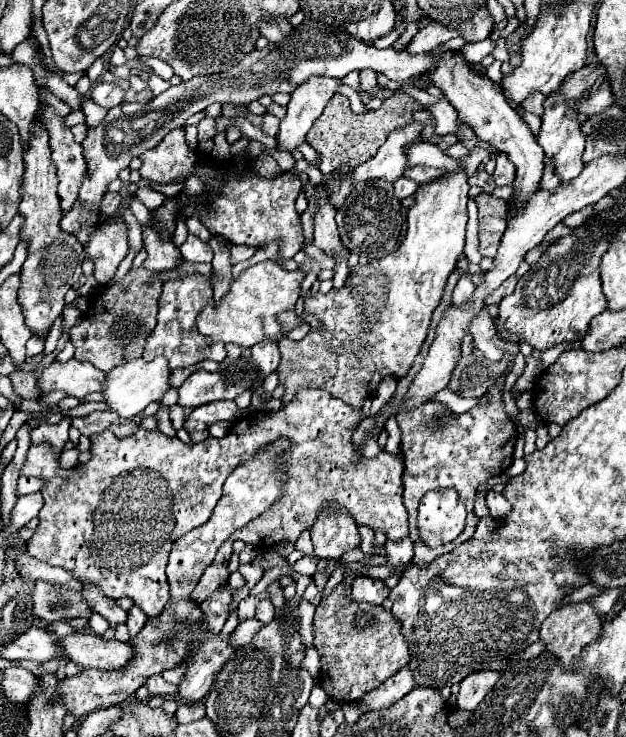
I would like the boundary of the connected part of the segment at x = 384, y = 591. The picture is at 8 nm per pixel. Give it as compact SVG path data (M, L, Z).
M356 577L350 585L350 597L352 601L368 601L372 605L382 605L382 601L388 597L388 587L382 579L372 577Z

